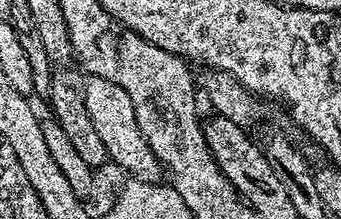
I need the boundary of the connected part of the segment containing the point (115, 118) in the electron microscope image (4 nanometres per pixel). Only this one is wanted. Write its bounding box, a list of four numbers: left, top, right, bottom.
[81,76,160,175]

